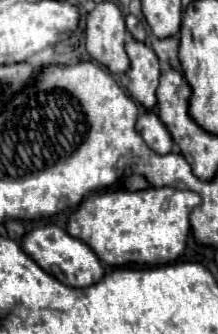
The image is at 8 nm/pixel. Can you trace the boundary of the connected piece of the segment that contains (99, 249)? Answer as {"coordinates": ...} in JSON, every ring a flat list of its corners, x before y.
{"coordinates":[[147,187,143,191,107,189,91,193,79,209,69,217,67,233,85,241,101,263,119,267,131,263,171,263,187,245,189,213,201,203,201,197,191,191,171,187]]}

